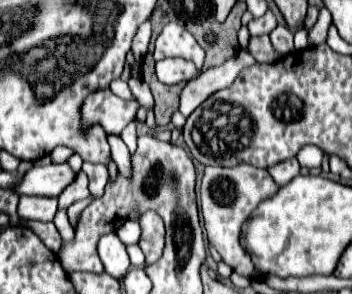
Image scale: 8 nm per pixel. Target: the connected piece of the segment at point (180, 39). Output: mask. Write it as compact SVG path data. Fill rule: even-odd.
M180 22L164 24L162 32L156 38L154 58L160 60L160 58L174 58L174 56L192 60L198 68L202 68L204 62L204 50L196 42L196 38L184 26L180 26Z

